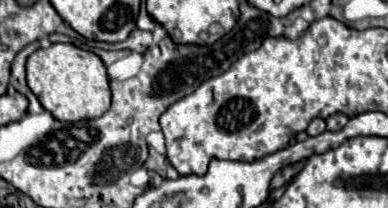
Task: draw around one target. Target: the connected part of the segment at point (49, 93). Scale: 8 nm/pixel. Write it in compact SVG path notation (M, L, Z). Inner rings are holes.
M51 44L47 50L37 50L27 58L27 84L31 92L37 96L41 106L61 122L77 122L77 120L91 120L99 118L111 106L111 90L105 66L99 56L93 52L81 50L73 44Z

